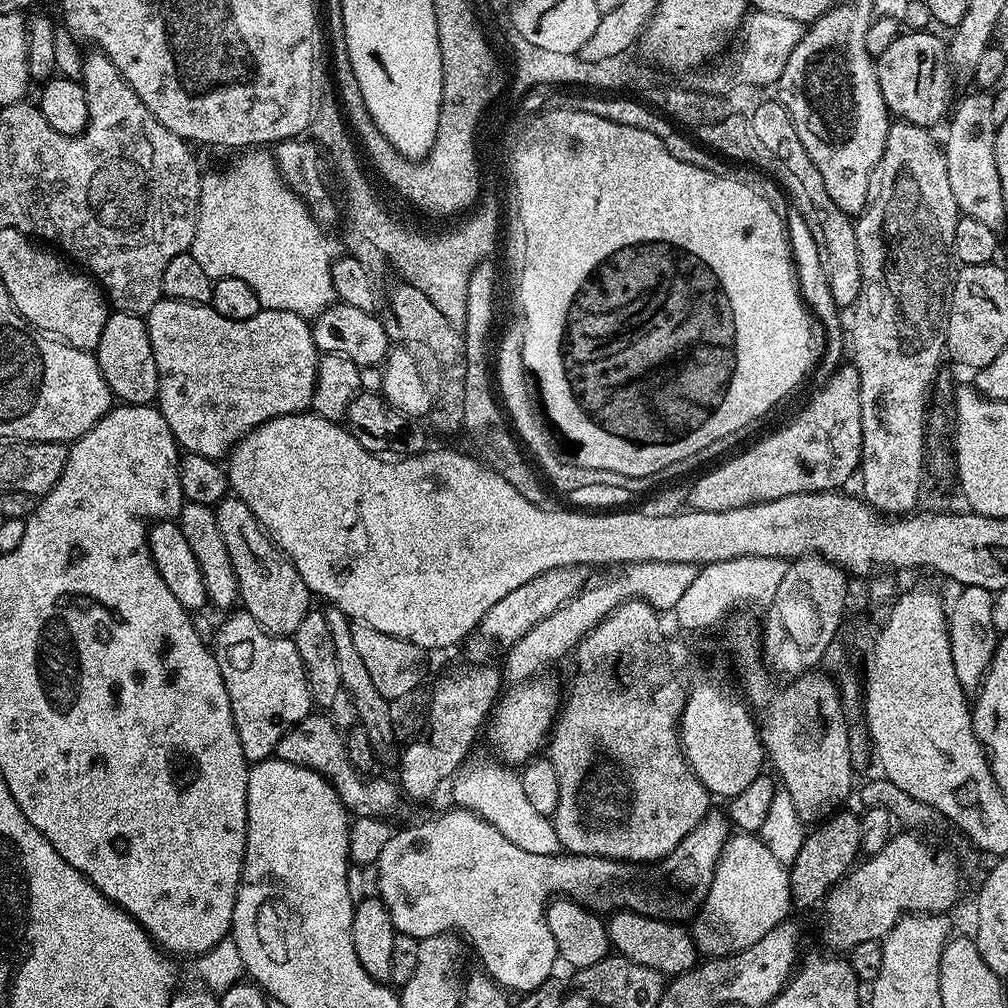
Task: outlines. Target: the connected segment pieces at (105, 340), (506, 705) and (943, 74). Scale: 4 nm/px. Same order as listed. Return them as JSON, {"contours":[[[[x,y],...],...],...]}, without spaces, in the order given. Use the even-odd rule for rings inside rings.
{"contours":[[[[109,311],[106,326],[102,326],[102,338],[98,338],[94,355],[102,370],[102,378],[106,378],[106,386],[110,386],[117,401],[126,404],[152,404],[157,399],[160,379],[145,317],[129,312]]],[[[533,678],[511,685],[512,689],[496,702],[486,724],[486,734],[496,747],[495,755],[509,766],[523,766],[545,747],[558,715],[562,696],[548,680]]],[[[908,30],[897,35],[890,46],[875,57],[878,86],[893,117],[905,120],[907,124],[931,129],[932,124],[940,119],[943,121],[949,115],[950,101],[953,99],[952,84],[948,81],[947,70],[940,65],[940,56],[942,60],[945,52],[945,41],[940,41],[932,30]]]]}

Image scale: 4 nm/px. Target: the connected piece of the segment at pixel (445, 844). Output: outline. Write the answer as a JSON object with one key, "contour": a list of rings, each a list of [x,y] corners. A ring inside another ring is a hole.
{"contour":[[[452,806],[449,812],[444,812],[441,816],[432,816],[429,820],[424,820],[421,824],[412,824],[409,828],[393,831],[390,842],[386,842],[386,846],[382,846],[382,854],[374,865],[376,871],[376,888],[378,898],[386,906],[386,910],[390,914],[392,924],[397,932],[402,934],[410,934],[418,941],[425,940],[431,936],[443,936],[455,930],[457,933],[464,932],[463,939],[472,943],[474,951],[480,955],[483,971],[491,976],[501,988],[509,993],[523,994],[525,992],[533,992],[538,986],[542,986],[553,975],[552,964],[548,960],[556,960],[558,953],[556,951],[556,943],[548,929],[548,922],[545,919],[546,909],[553,898],[567,898],[575,900],[578,904],[583,904],[585,908],[592,909],[597,914],[611,914],[617,910],[627,910],[629,912],[640,912],[643,916],[651,916],[653,918],[667,918],[673,922],[683,921],[683,916],[691,917],[697,911],[707,896],[708,887],[711,880],[715,876],[715,866],[722,854],[723,846],[730,837],[730,821],[723,811],[715,812],[709,810],[704,817],[700,819],[698,824],[690,830],[690,834],[686,834],[686,838],[682,838],[682,842],[678,842],[678,846],[674,846],[674,850],[669,856],[662,860],[657,860],[651,866],[637,866],[627,863],[623,860],[607,860],[601,856],[575,856],[573,854],[530,854],[526,850],[521,850],[519,846],[514,846],[514,842],[510,842],[506,838],[506,834],[498,834],[498,830],[494,826],[490,826],[488,820],[483,820],[480,816],[475,816],[470,810],[459,806]]]}

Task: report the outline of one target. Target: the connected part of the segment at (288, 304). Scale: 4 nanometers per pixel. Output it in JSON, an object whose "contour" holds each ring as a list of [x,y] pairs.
{"contour":[[[248,150],[237,156],[240,157],[229,168],[224,168],[221,172],[212,172],[209,176],[207,173],[200,181],[200,207],[196,209],[196,233],[190,249],[194,262],[198,262],[198,266],[202,266],[202,270],[206,270],[206,274],[213,282],[222,278],[242,278],[242,282],[246,282],[246,286],[250,286],[250,290],[254,290],[254,294],[258,294],[261,309],[286,310],[287,312],[296,312],[305,318],[315,318],[336,300],[336,291],[332,285],[334,253],[328,249],[328,240],[324,237],[325,229],[319,220],[313,218],[312,211],[297,196],[295,190],[290,188],[287,182],[280,177],[280,171],[276,169],[276,161],[271,151]]]}

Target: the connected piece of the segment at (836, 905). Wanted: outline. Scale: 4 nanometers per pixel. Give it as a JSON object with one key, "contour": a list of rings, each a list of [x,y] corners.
{"contour":[[[901,831],[875,855],[861,859],[824,897],[824,940],[832,947],[829,949],[844,954],[858,942],[883,941],[900,917],[908,913],[951,913],[960,896],[959,858],[948,848],[927,844],[915,836],[915,831]]]}

